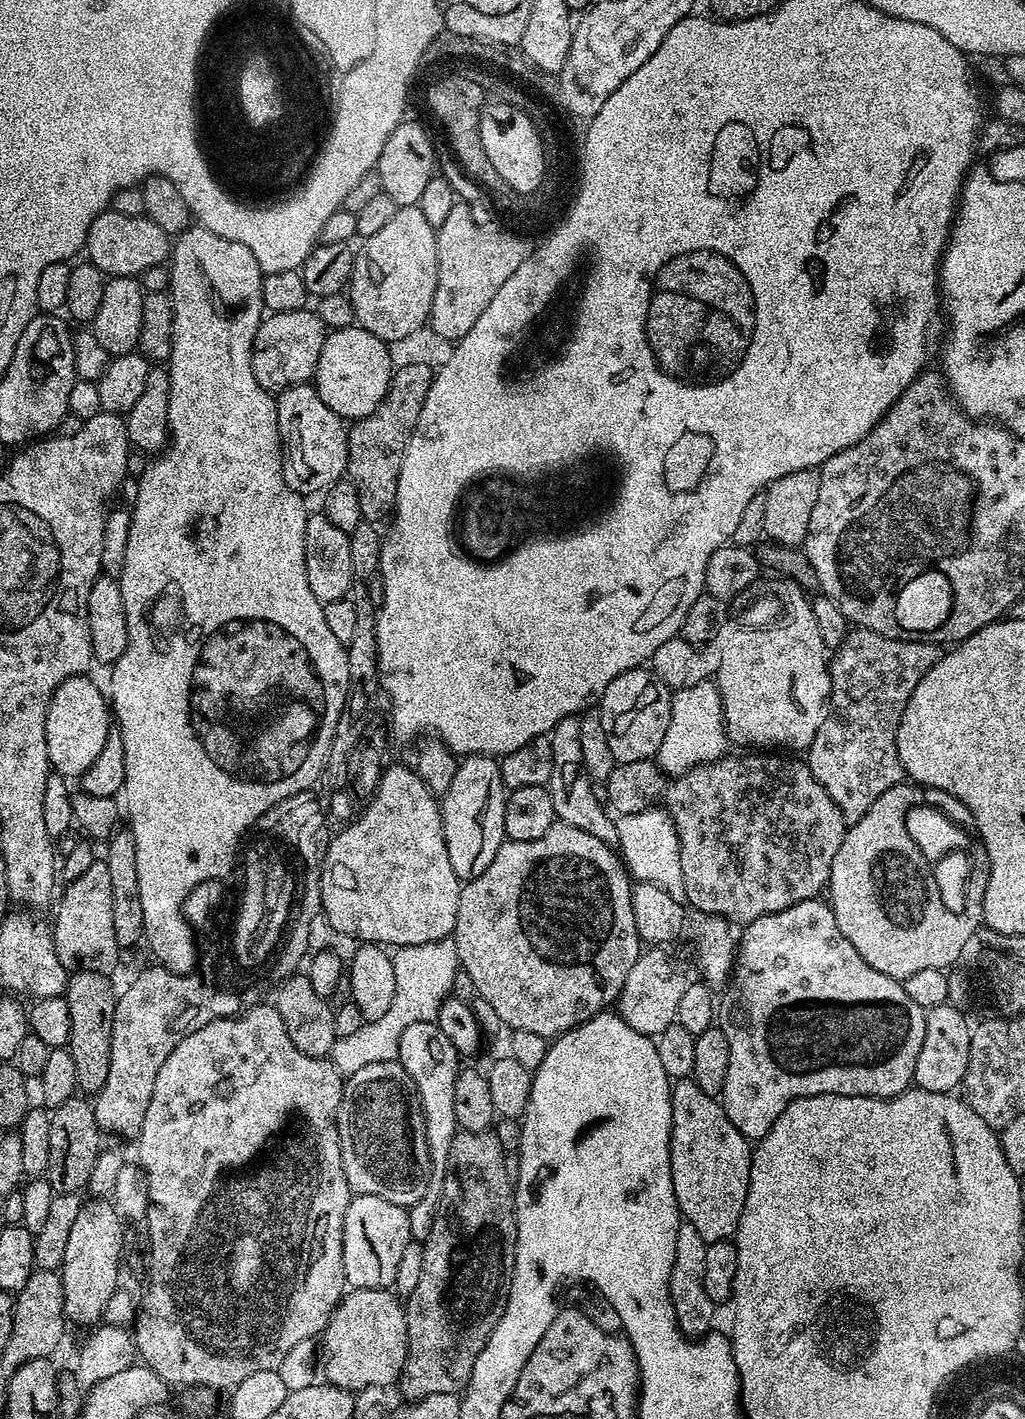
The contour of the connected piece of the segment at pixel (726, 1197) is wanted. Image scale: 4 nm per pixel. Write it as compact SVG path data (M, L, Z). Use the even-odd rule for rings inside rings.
M691 1078L677 1079L672 1084L672 1181L674 1198L680 1207L681 1217L702 1234L706 1243L735 1237L738 1218L742 1218L742 1206L746 1206L746 1194L750 1190L750 1166L753 1145L730 1122L723 1103L717 1097L706 1094Z

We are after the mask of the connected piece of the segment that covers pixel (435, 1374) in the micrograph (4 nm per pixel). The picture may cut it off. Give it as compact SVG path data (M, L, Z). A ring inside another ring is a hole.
M460 1130L454 1142L450 1142L448 1169L440 1191L440 1207L430 1226L430 1234L422 1242L422 1274L418 1277L418 1286L414 1286L414 1294L403 1301L408 1349L398 1389L405 1396L405 1401L421 1400L430 1394L459 1393L467 1388L474 1362L478 1362L482 1346L486 1346L494 1326L498 1326L502 1318L516 1253L516 1197L514 1180L506 1174L505 1155L492 1130Z

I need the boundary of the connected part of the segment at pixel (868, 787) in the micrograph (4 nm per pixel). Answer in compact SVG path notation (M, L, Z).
M853 627L848 637L835 649L830 660L830 711L825 715L822 726L818 726L814 742L806 750L806 763L814 778L822 782L826 794L834 798L845 821L854 822L862 818L862 814L866 814L866 810L874 806L874 798L878 798L878 794L886 794L890 786L905 779L904 767L898 758L896 745L898 722L902 718L902 710L906 710L906 702L910 702L910 694L914 694L914 686L922 682L924 675L938 663L941 655L941 645L917 640L895 640L874 630L857 627Z

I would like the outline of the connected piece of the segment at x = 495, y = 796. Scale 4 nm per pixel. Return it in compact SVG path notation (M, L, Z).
M495 756L463 757L457 763L457 772L439 805L446 850L450 866L454 866L454 874L461 882L478 878L478 874L482 874L482 870L494 862L494 854L498 854L506 839L506 789L499 759Z

